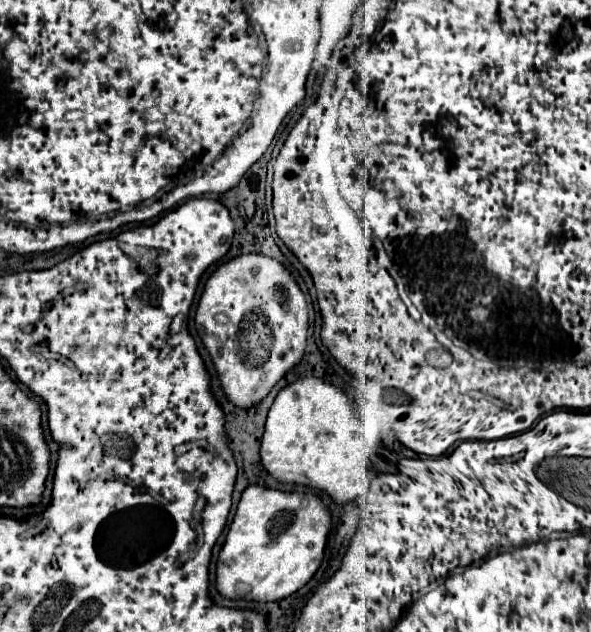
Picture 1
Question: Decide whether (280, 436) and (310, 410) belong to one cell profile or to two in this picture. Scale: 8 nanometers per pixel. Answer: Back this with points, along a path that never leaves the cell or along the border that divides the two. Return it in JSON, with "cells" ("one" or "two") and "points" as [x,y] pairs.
{"cells":"one","points":[[297,424]]}

